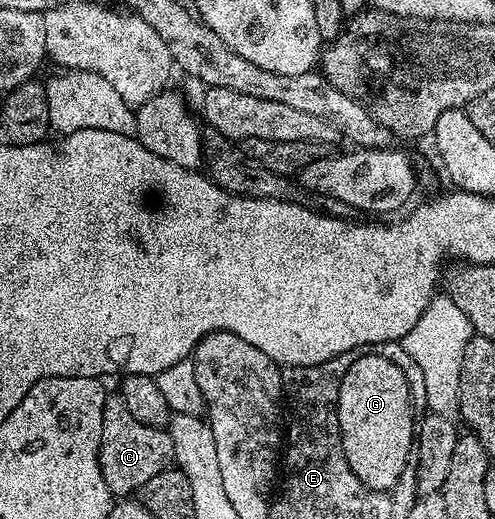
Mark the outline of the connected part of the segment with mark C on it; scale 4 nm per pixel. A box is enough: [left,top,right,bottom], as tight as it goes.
[100,395,175,495]

